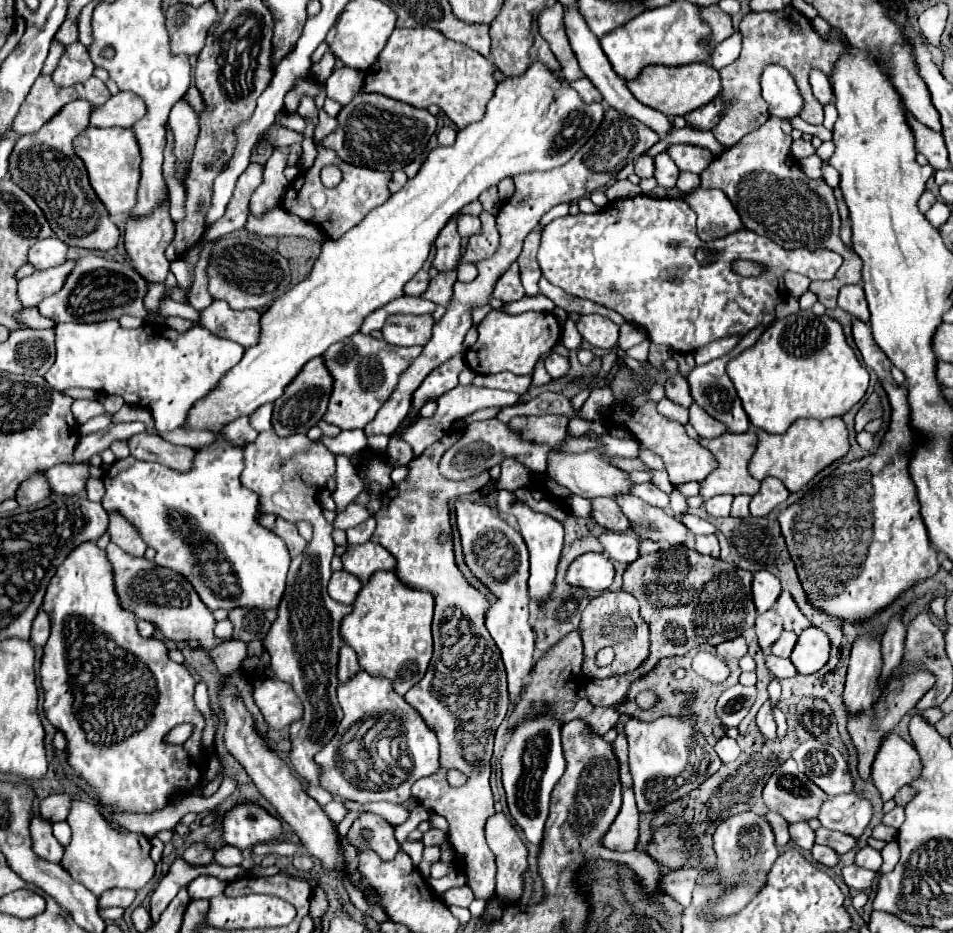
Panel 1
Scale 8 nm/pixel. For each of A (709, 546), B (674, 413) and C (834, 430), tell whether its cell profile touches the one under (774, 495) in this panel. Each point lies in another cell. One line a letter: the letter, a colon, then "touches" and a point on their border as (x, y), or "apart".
A: apart
B: apart
C: touches (778, 480)

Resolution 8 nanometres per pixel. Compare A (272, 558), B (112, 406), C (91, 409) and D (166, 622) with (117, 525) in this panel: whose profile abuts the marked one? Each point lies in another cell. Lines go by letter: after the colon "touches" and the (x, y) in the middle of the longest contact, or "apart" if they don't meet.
A: touches (132, 524)
B: apart
C: apart
D: touches (125, 550)

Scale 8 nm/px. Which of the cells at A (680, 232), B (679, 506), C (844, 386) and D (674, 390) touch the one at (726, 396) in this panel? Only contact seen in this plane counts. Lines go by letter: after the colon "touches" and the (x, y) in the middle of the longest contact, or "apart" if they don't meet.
A: touches (755, 326)
B: apart
C: touches (733, 382)
D: touches (689, 390)

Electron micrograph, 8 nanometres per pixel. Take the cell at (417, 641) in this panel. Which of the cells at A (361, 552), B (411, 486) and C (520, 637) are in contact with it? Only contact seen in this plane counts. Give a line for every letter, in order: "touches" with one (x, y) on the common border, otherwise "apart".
A: touches (377, 572)
B: touches (430, 625)
C: apart

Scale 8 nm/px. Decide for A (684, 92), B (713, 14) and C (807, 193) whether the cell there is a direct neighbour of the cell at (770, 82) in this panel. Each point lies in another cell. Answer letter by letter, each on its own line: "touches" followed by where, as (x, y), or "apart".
A: apart
B: apart
C: touches (777, 116)

